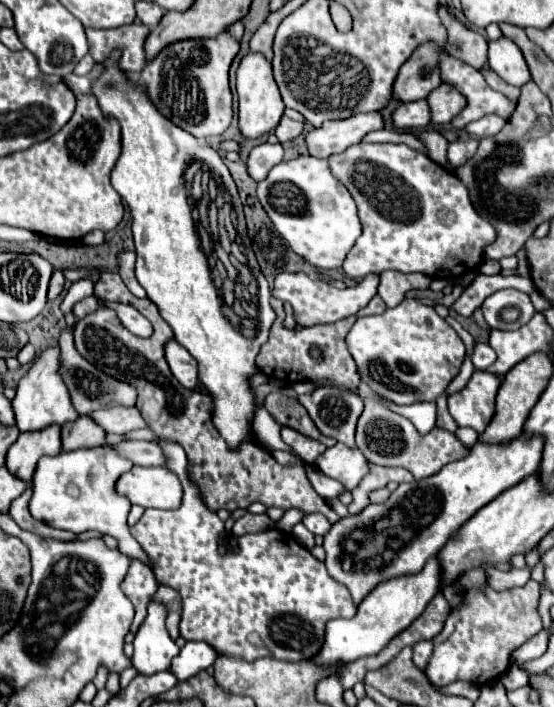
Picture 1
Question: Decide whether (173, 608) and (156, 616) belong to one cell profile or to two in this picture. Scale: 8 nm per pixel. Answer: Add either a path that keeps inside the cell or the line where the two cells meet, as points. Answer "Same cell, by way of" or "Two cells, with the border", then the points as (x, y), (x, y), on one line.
Two cells, with the border (151, 601), (162, 603), (166, 607), (167, 618), (165, 625), (170, 633), (170, 638), (174, 641)

